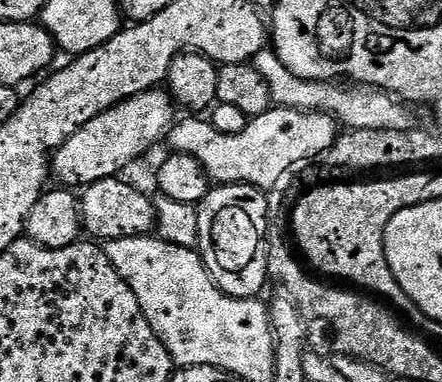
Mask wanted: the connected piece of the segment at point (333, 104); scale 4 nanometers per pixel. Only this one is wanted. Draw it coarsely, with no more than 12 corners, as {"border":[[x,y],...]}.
{"border":[[272,49],[254,66],[272,102],[332,116],[349,131],[413,130],[391,94],[303,79]]}

